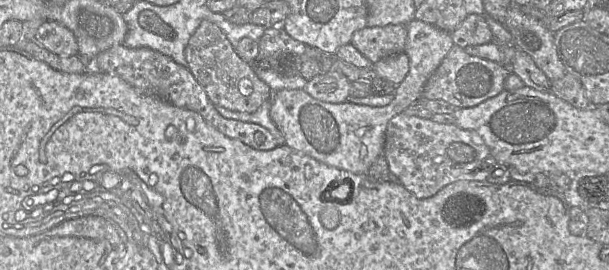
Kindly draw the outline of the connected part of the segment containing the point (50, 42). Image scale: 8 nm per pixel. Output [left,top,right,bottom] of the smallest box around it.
[35,21,79,56]

